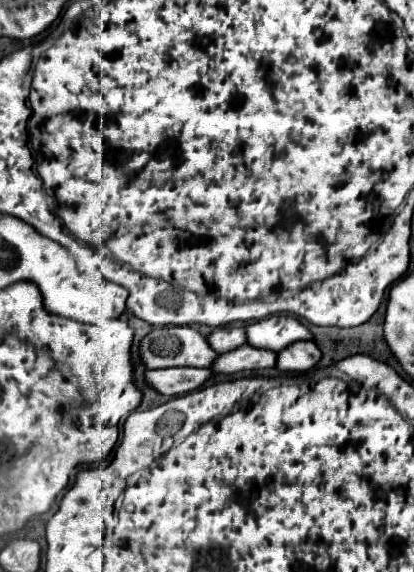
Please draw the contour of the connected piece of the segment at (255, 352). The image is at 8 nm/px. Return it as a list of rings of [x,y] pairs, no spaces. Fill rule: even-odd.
[[[241,345],[233,351],[217,355],[215,363],[211,363],[213,373],[239,373],[239,371],[257,371],[257,369],[267,369],[275,365],[275,351],[265,351],[265,349],[255,349],[251,345]]]

